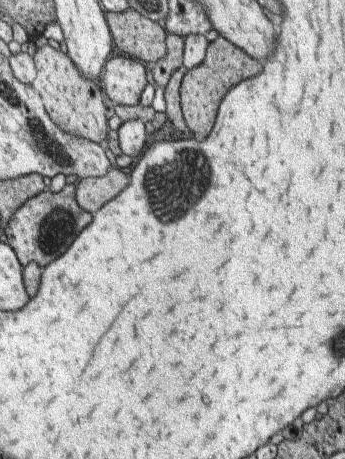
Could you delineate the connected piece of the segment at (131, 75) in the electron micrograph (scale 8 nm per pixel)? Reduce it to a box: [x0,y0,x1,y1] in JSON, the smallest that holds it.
[100,52,146,106]

